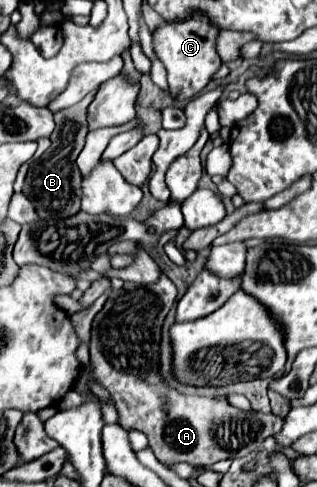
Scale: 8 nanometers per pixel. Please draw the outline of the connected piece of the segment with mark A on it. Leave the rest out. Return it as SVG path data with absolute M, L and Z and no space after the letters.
M161 273L155 283L149 285L137 285L137 283L125 283L123 289L111 291L109 299L105 301L103 309L95 315L93 319L93 329L91 329L91 343L89 343L89 353L91 353L91 371L93 379L109 391L109 395L115 401L115 407L121 417L121 425L125 429L135 427L143 431L149 439L149 445L157 459L161 463L177 463L185 461L191 465L213 465L215 461L221 459L235 459L235 457L245 457L251 451L255 451L263 439L269 435L281 433L285 419L273 413L261 413L261 411L239 411L229 403L221 403L209 397L191 397L191 395L179 395L171 389L165 387L157 373L159 365L159 339L161 339L161 327L163 319L173 307L173 301L177 297L177 289L173 281Z

